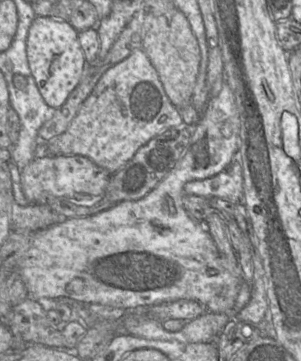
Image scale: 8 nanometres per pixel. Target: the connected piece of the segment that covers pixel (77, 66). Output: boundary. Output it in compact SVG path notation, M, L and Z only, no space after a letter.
M42 16L33 20L28 31L26 53L31 75L45 103L55 109L67 101L88 66L78 33L69 21Z

